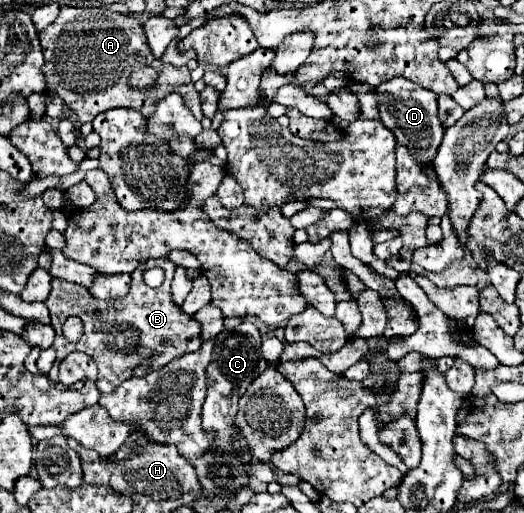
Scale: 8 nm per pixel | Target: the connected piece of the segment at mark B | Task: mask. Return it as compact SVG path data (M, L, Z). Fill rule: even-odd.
M151 259L145 261L145 265L163 267L165 271L165 283L157 289L151 289L143 283L143 279L137 279L137 273L131 273L131 289L125 297L115 301L97 301L87 287L77 283L67 283L61 279L53 279L49 299L45 301L51 313L53 329L57 333L53 349L57 351L57 363L69 355L71 351L81 351L93 357L99 377L97 377L97 389L101 393L111 393L117 385L121 385L125 379L133 375L133 369L141 365L147 357L151 357L151 369L159 371L169 361L179 359L187 353L193 353L201 347L201 325L195 321L195 317L187 315L173 303L171 297L171 279L173 279L173 267L167 265L163 259ZM67 317L81 317L83 321L83 337L77 343L69 343L61 327Z

